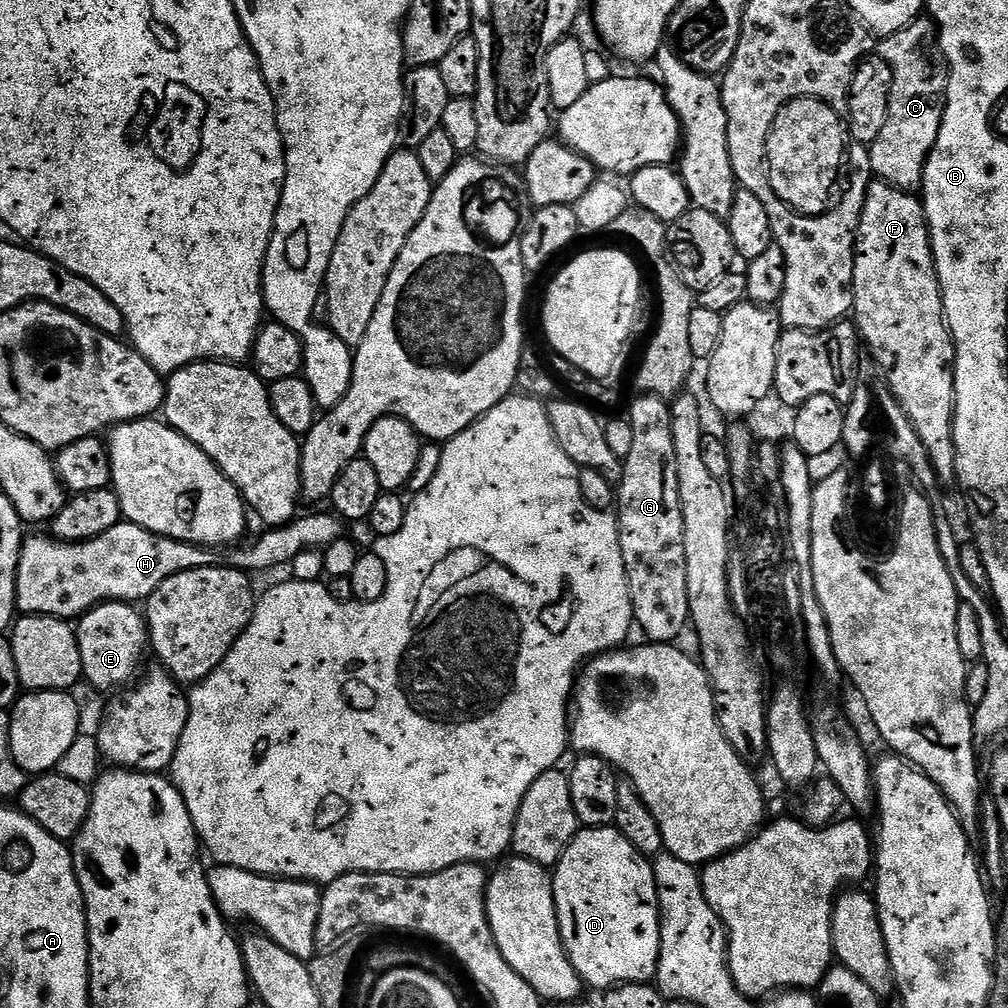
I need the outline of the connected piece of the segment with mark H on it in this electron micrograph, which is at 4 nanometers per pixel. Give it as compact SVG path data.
M121 522L114 525L110 530L106 530L106 534L98 534L98 538L90 538L83 540L77 544L67 544L65 540L57 540L51 534L45 536L29 535L25 539L22 546L22 554L18 558L18 590L16 591L16 611L25 616L58 616L61 618L79 618L84 613L96 607L101 602L109 600L118 600L121 602L144 602L148 597L154 594L154 590L158 590L158 586L162 586L162 582L166 582L166 578L170 578L174 574L182 574L186 570L198 570L199 568L214 568L221 563L219 551L211 548L203 547L199 544L188 544L184 540L175 540L169 536L159 536L150 530L146 530L137 524L129 524Z

